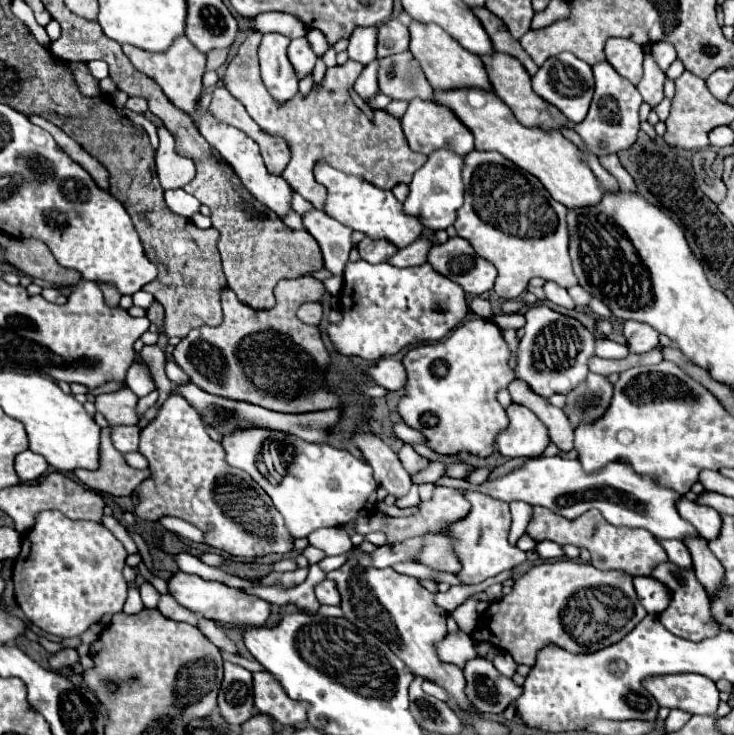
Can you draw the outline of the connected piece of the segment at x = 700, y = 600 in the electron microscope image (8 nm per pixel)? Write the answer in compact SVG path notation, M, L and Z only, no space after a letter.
M670 560L656 564L656 570L652 570L652 576L660 580L670 590L670 606L660 614L660 622L676 636L690 638L690 640L702 640L718 634L718 626L712 622L710 616L710 600L704 588L700 588L700 582L696 580L694 572L684 572L684 568L676 568Z

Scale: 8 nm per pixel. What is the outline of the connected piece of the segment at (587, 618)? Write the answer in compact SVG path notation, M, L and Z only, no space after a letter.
M572 560L542 562L522 574L508 596L492 602L470 634L456 630L436 642L436 654L440 660L464 668L468 660L478 658L476 644L490 642L494 648L508 652L516 664L532 668L536 654L548 644L578 654L596 652L622 640L646 614L634 592L632 578L624 572L604 572L592 564Z

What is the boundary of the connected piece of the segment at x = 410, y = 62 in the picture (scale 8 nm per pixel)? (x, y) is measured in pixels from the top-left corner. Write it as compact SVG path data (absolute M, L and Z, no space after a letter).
M410 52L392 54L380 60L378 88L392 100L406 102L410 102L412 98L430 100L434 94L424 72L420 70L420 64Z

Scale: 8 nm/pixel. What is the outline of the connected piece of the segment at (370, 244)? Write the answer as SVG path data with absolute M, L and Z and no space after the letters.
M364 238L360 244L358 244L358 252L360 252L360 258L370 262L370 264L378 264L378 262L384 262L386 258L390 258L396 248L392 244L388 244L386 240L370 240L370 238Z

